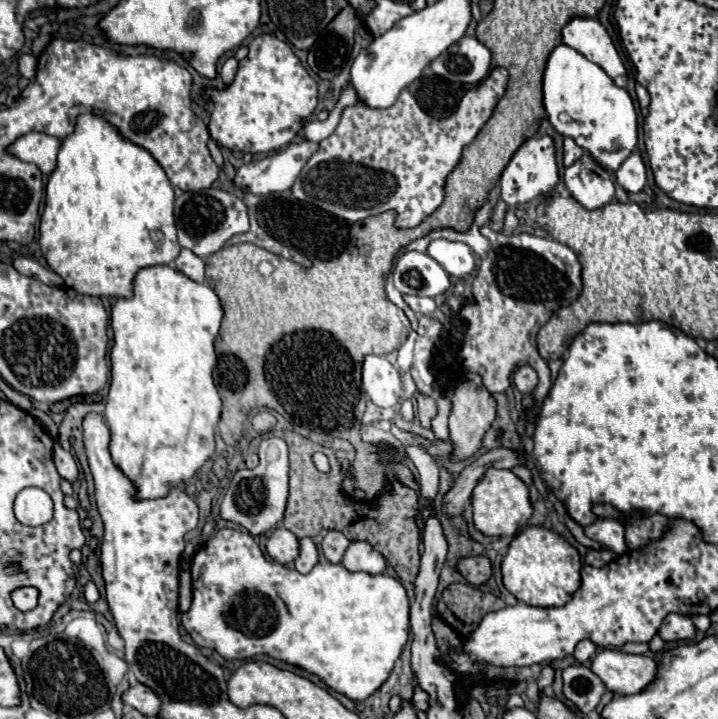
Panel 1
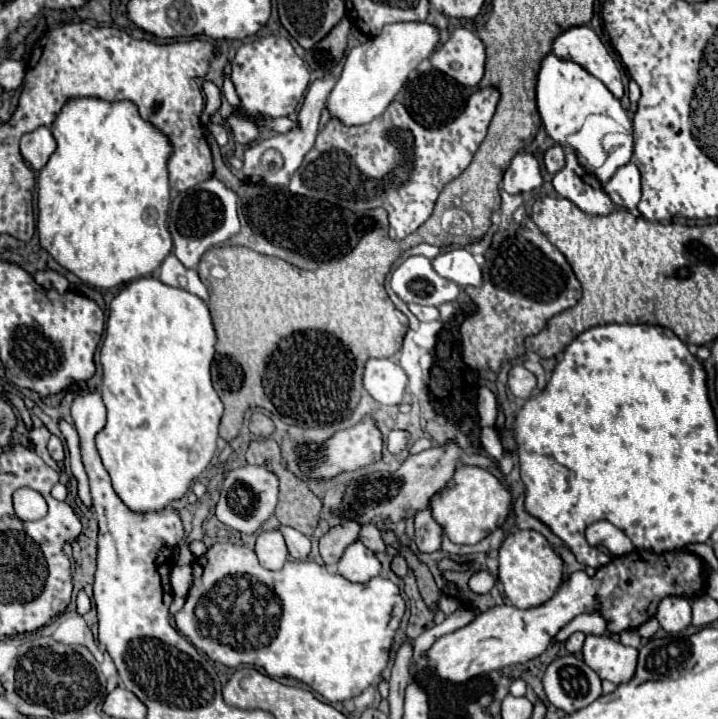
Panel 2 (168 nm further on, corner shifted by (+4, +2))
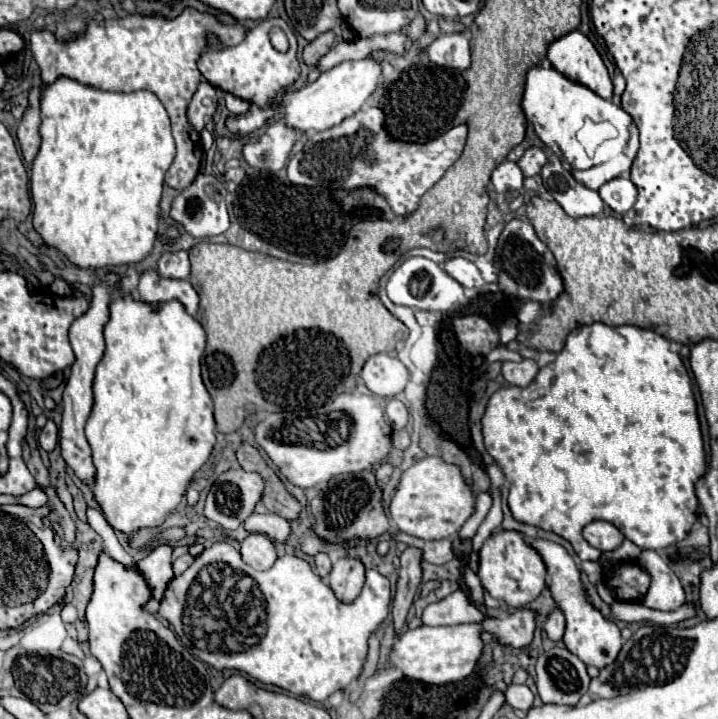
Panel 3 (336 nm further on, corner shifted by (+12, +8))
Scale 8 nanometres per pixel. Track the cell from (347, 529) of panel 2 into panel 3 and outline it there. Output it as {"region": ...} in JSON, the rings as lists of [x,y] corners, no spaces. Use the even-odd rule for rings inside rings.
{"region":[[[318,553],[314,559],[316,559],[316,571],[318,571],[318,575],[320,575],[322,579],[326,579],[326,575],[330,573],[330,567],[332,567],[330,557],[328,557],[326,553]]]}

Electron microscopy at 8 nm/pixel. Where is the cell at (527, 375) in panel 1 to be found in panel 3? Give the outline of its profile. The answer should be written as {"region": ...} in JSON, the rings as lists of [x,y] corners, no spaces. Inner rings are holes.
{"region":[[[524,359],[520,363],[504,361],[502,363],[502,377],[516,387],[526,387],[538,373],[538,365],[532,359]]]}

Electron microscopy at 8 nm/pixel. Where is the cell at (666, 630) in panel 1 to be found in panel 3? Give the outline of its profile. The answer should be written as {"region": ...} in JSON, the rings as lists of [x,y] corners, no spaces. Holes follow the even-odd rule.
{"region":[[[644,551],[640,555],[640,565],[652,577],[650,589],[642,603],[658,611],[676,611],[686,601],[686,595],[668,561],[654,551]]]}

